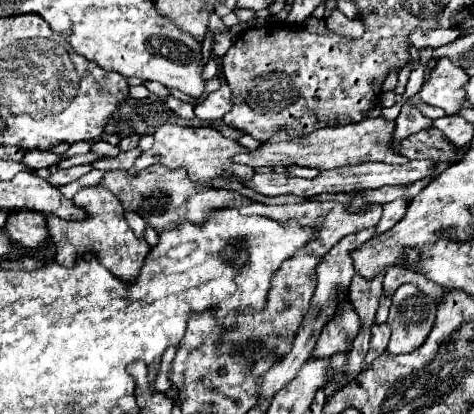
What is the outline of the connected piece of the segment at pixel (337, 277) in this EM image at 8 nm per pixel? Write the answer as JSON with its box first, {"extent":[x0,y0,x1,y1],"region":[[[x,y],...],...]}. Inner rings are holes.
{"extent":[310,230,374,310],"region":[[[362,230],[358,234],[346,236],[338,246],[334,246],[324,260],[318,264],[316,276],[318,276],[318,286],[312,296],[310,310],[318,310],[320,306],[330,306],[334,298],[338,298],[338,286],[348,288],[350,280],[354,276],[354,264],[352,264],[352,252],[368,242],[374,236],[374,230]]]}

